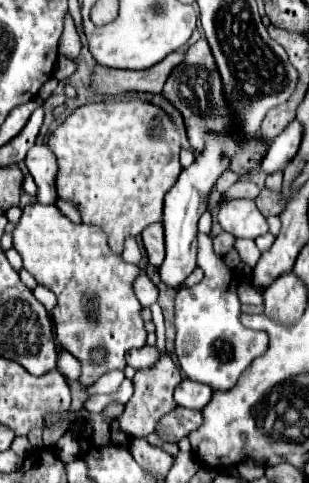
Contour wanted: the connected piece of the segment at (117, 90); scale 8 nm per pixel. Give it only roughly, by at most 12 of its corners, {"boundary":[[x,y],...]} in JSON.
{"boundary":[[174,51],[146,71],[98,65],[92,83],[98,93],[162,93],[184,51]]}

